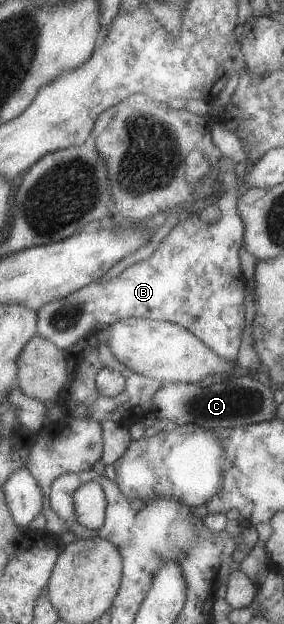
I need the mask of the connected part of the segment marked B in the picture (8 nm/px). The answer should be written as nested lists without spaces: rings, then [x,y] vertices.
[[[228,190],[221,199],[224,213],[217,223],[204,222],[198,212],[195,216],[181,219],[148,259],[134,263],[107,282],[90,283],[66,298],[45,304],[38,311],[38,334],[61,349],[67,350],[99,327],[110,327],[114,322],[120,322],[124,318],[156,319],[187,328],[210,346],[220,358],[236,362],[246,324],[244,300],[248,282],[240,268],[240,254],[238,254],[240,248],[245,246],[246,234],[246,224],[238,212],[238,200],[236,190]]]

